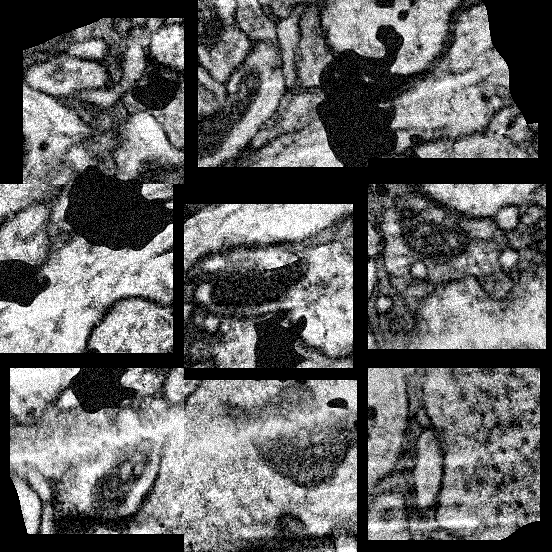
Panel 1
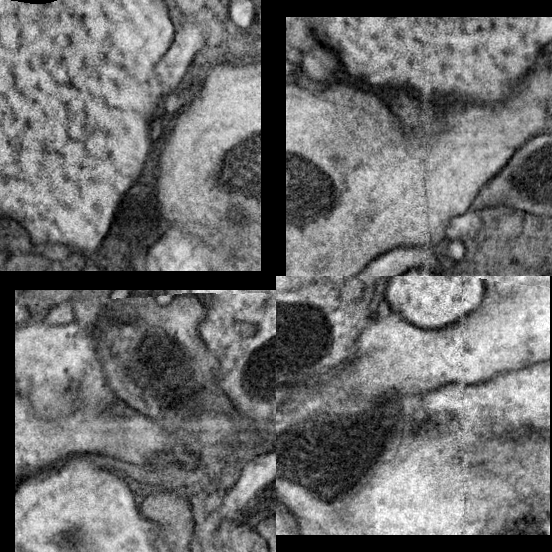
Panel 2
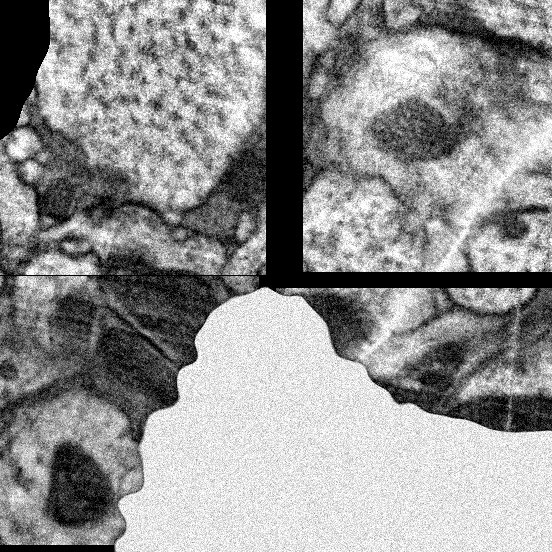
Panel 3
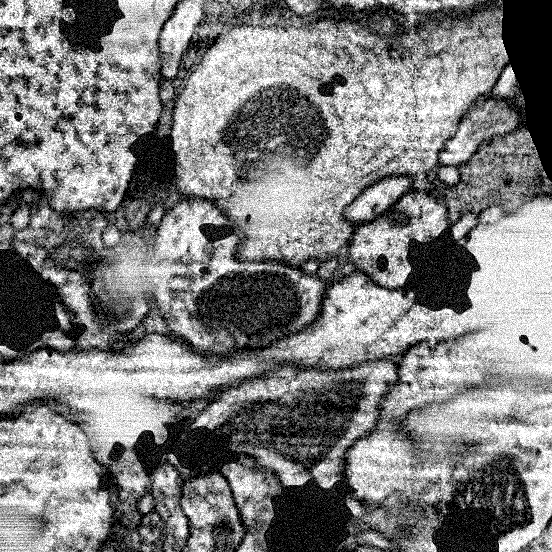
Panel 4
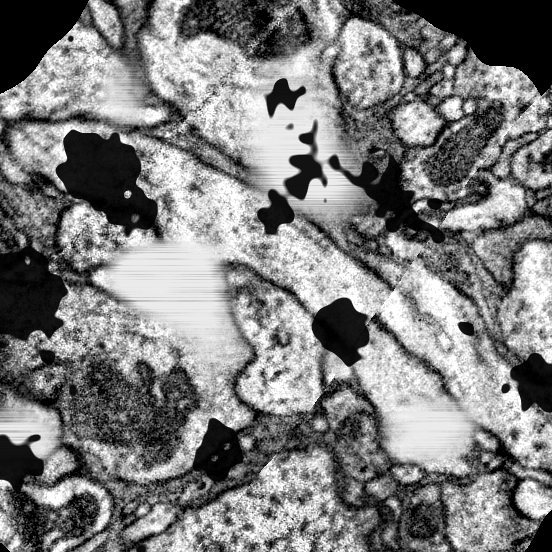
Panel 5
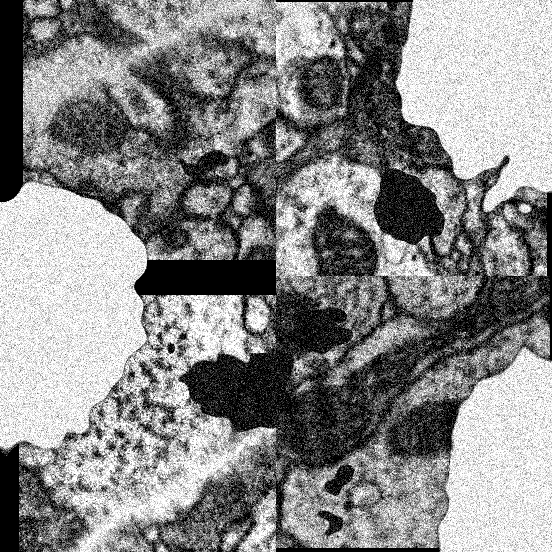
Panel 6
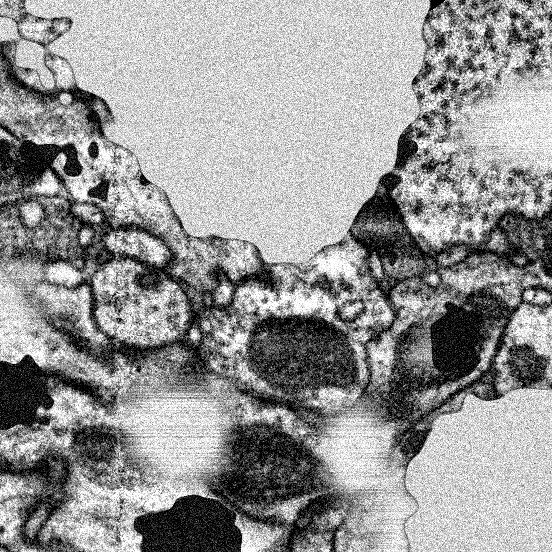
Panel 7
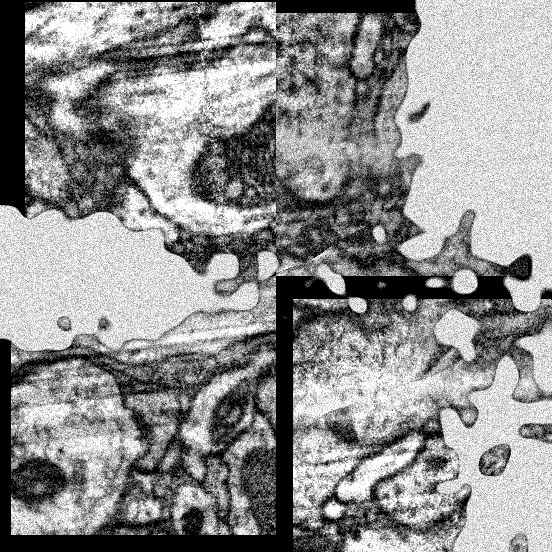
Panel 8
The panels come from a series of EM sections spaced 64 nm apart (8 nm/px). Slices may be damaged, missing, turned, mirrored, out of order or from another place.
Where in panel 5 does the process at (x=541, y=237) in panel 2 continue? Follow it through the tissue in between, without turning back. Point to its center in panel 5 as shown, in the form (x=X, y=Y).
(x=38, y=213)

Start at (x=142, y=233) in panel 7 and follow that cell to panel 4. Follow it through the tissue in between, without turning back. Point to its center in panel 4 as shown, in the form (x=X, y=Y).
(x=387, y=193)

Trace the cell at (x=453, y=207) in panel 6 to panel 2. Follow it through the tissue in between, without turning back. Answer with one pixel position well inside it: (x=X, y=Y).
(x=172, y=513)

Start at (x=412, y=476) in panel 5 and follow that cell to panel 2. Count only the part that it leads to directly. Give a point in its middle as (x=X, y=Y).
(x=59, y=314)

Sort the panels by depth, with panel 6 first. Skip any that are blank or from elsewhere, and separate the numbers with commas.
6, 3, 7, 2, 4, 1, 8, 5

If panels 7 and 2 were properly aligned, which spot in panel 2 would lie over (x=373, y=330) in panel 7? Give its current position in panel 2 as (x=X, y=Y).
(x=222, y=348)

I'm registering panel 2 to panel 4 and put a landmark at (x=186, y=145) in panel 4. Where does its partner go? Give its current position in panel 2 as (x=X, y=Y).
(x=170, y=186)

